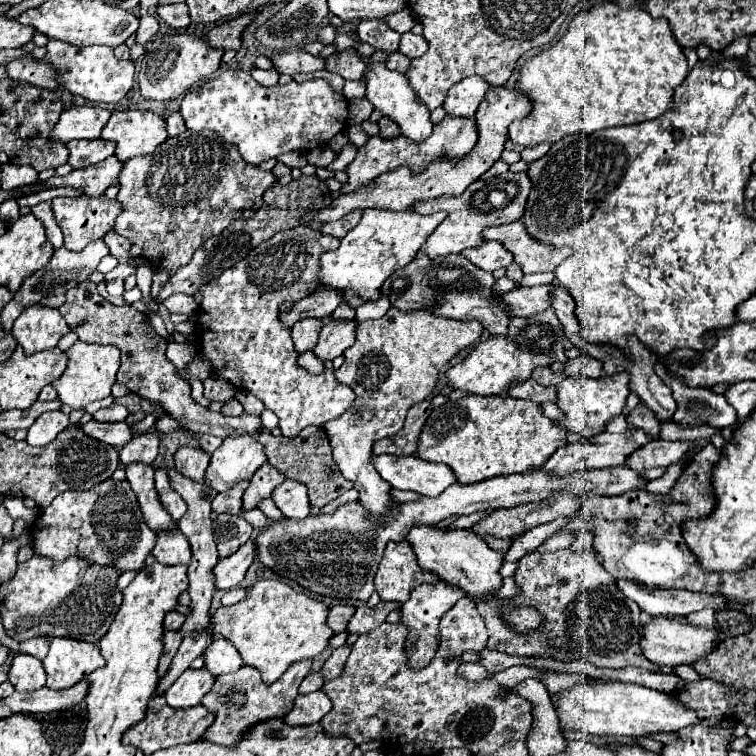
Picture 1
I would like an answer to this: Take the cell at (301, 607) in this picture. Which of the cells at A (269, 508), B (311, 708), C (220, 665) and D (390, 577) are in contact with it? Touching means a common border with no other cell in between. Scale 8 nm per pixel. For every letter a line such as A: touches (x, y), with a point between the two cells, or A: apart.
A: apart
B: apart
C: touches (233, 645)
D: apart

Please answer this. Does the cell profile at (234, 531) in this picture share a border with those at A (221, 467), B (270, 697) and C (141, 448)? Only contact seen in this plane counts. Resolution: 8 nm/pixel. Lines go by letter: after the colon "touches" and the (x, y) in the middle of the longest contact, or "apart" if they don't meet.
A: apart
B: apart
C: apart

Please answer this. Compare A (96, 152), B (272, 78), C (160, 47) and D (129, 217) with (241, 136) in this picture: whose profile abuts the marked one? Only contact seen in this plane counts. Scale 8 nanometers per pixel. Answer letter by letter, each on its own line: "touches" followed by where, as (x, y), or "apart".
A: apart
B: touches (259, 82)
C: touches (195, 84)
D: touches (226, 142)

